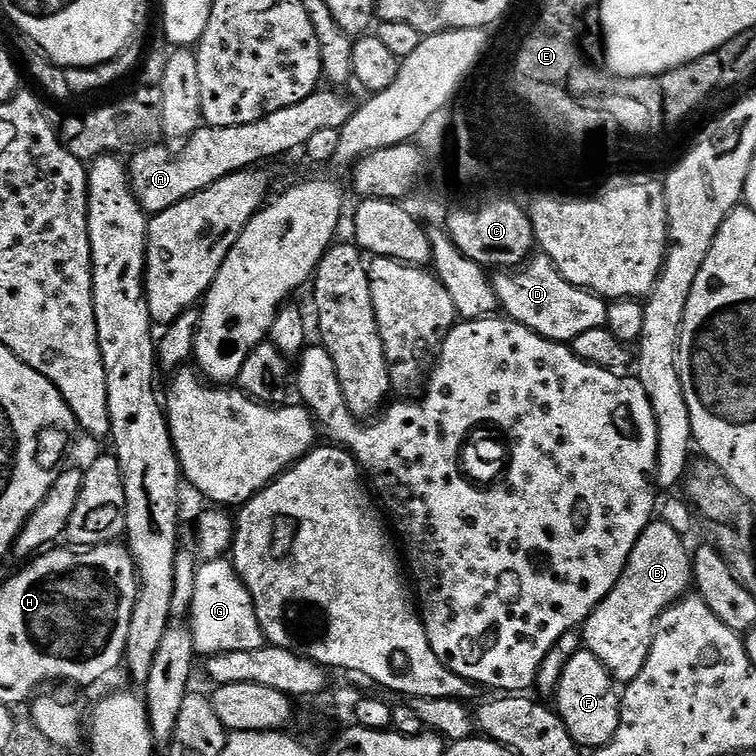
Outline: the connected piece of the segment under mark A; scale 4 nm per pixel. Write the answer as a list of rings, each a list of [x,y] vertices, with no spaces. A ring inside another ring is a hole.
[[[317,90],[311,92],[309,96],[306,98],[302,98],[302,102],[294,102],[294,106],[286,106],[282,110],[274,110],[274,114],[266,114],[262,118],[258,118],[258,122],[246,122],[242,126],[214,126],[213,128],[207,126],[201,126],[196,129],[196,131],[191,132],[188,137],[179,145],[180,152],[172,153],[170,149],[164,145],[164,142],[157,142],[154,144],[148,145],[146,148],[142,148],[131,153],[130,159],[127,161],[126,167],[128,169],[128,181],[132,183],[132,192],[136,195],[136,201],[142,206],[142,210],[149,214],[155,214],[157,212],[161,212],[162,210],[166,210],[170,206],[174,206],[178,202],[182,202],[182,198],[186,198],[187,196],[192,196],[196,192],[201,192],[202,190],[206,190],[206,186],[210,186],[214,182],[218,182],[222,178],[226,178],[232,172],[241,172],[242,170],[246,170],[247,168],[255,168],[257,166],[263,165],[265,162],[263,160],[276,160],[279,156],[284,156],[287,152],[292,152],[295,150],[303,149],[304,144],[306,142],[310,142],[310,138],[314,133],[318,130],[334,130],[335,128],[341,128],[345,122],[347,122],[354,111],[354,104],[351,104],[350,101],[347,100],[346,97],[343,96],[343,91],[340,90],[328,90],[332,92],[323,92],[323,90]]]

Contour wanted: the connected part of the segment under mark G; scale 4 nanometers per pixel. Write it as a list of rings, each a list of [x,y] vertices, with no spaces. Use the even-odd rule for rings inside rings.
[[[231,559],[205,560],[197,567],[190,627],[198,646],[252,646],[264,640],[264,631],[258,622],[254,602],[236,575]]]

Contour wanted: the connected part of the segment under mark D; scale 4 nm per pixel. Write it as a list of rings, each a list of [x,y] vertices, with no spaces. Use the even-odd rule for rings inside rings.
[[[536,254],[519,268],[497,271],[492,276],[492,285],[503,315],[507,319],[517,320],[547,340],[570,342],[586,330],[606,325],[608,304],[604,297],[566,282],[552,259],[546,255]]]

